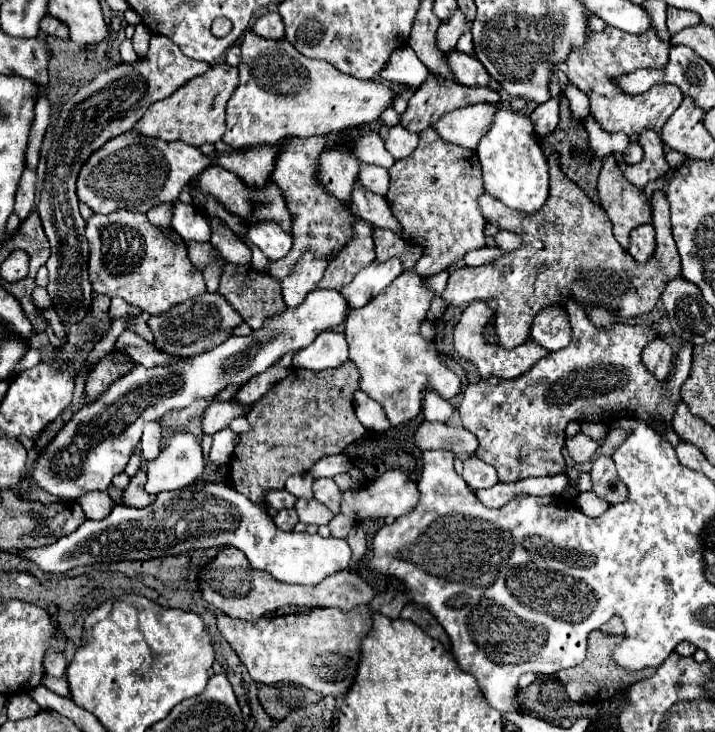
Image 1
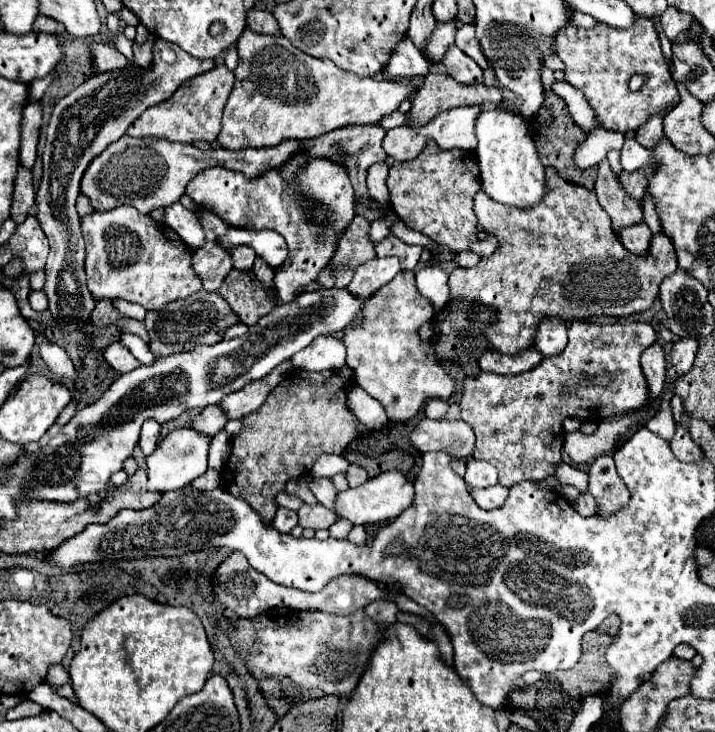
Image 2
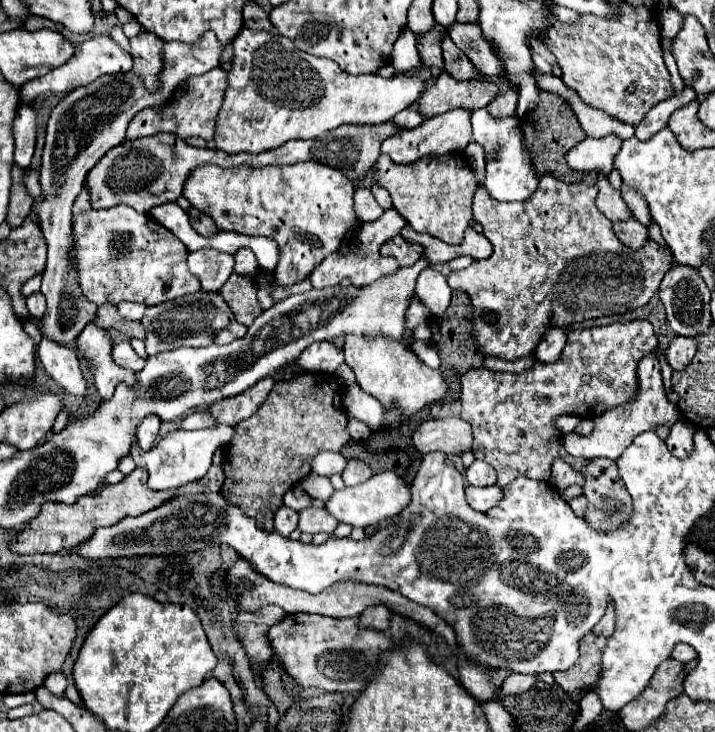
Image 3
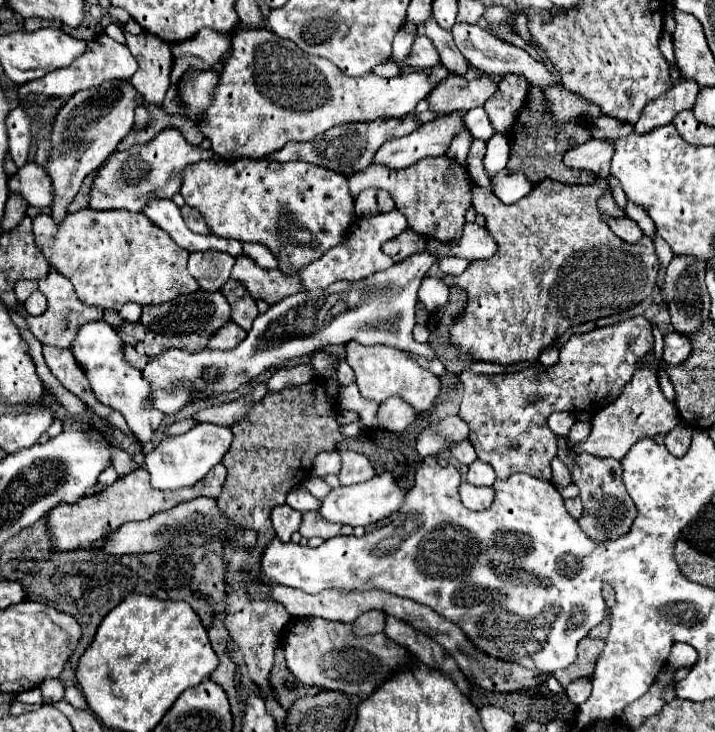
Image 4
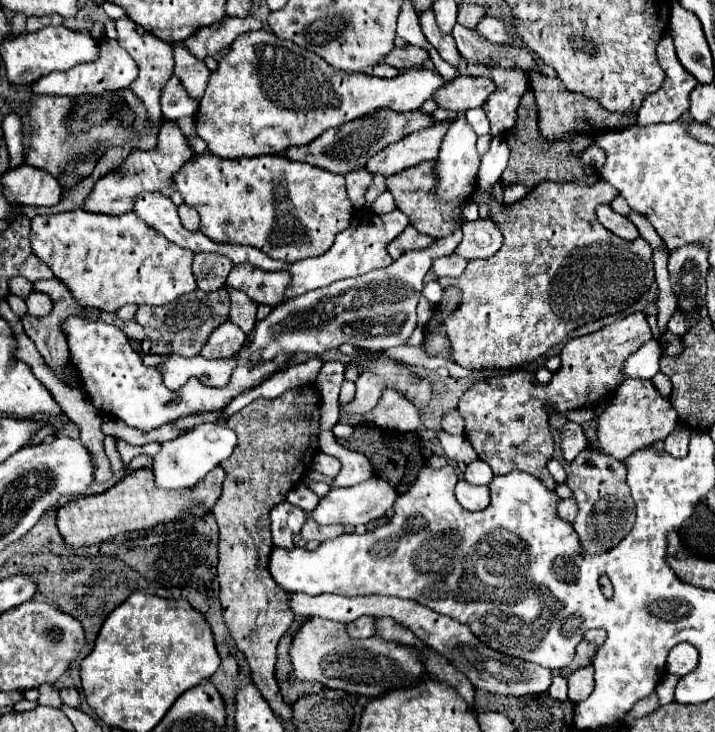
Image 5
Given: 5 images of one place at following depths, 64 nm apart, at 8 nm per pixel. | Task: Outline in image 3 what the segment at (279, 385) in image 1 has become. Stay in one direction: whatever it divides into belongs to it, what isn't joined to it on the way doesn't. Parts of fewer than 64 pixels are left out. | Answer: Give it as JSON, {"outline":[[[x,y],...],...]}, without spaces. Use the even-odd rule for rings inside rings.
{"outline":[[[302,372],[290,380],[276,382],[266,402],[258,408],[258,412],[242,420],[240,424],[236,424],[234,444],[232,442],[228,444],[226,456],[222,462],[224,474],[226,474],[222,494],[226,496],[228,502],[240,506],[246,516],[256,518],[262,530],[268,530],[268,532],[274,530],[274,524],[272,524],[274,512],[280,508],[284,492],[290,490],[292,484],[298,484],[302,478],[310,474],[312,458],[324,450],[340,452],[342,446],[352,440],[348,434],[348,420],[350,418],[342,406],[342,386],[338,384],[336,378],[326,374]]]}

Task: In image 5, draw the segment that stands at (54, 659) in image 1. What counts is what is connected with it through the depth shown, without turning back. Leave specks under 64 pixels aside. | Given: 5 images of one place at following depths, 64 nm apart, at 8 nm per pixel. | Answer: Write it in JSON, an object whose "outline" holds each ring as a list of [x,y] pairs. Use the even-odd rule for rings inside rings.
{"outline":[[[42,684],[38,688],[38,692],[40,692],[38,704],[46,704],[46,706],[52,706],[52,708],[60,708],[62,698],[60,698],[60,690],[54,684]]]}

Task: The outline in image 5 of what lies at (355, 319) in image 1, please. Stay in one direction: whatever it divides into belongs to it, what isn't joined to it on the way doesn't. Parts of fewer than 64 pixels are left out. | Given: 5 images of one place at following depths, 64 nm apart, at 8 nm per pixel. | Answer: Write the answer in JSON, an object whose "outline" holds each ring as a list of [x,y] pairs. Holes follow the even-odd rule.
{"outline":[[[378,352],[378,356],[358,354],[354,358],[354,362],[358,364],[358,370],[360,370],[360,376],[356,380],[356,398],[354,398],[354,402],[342,406],[340,408],[342,412],[358,412],[358,414],[370,412],[378,404],[378,400],[382,398],[382,392],[388,390],[388,388],[400,392],[402,396],[406,396],[410,402],[414,402],[418,406],[428,406],[428,402],[432,400],[432,394],[434,394],[432,382],[428,378],[422,378],[422,376],[412,374],[400,360],[394,360],[394,358],[384,356],[384,354]]]}

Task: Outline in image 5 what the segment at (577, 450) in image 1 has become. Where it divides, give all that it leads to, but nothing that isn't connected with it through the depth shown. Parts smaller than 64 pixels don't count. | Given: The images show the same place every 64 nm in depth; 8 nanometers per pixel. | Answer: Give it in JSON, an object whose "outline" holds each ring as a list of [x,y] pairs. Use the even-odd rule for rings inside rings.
{"outline":[[[626,378],[618,386],[612,402],[596,420],[598,420],[596,444],[600,444],[600,452],[616,460],[626,460],[634,450],[650,446],[654,440],[664,440],[676,428],[678,412],[664,396],[660,396],[652,380]]]}

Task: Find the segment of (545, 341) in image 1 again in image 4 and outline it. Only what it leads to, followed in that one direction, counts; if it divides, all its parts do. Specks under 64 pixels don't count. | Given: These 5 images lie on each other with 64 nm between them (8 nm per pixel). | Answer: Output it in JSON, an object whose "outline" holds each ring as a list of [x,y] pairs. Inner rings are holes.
{"outline":[[[550,344],[548,348],[544,348],[544,352],[540,352],[540,364],[544,366],[554,366],[558,362],[558,344]]]}

